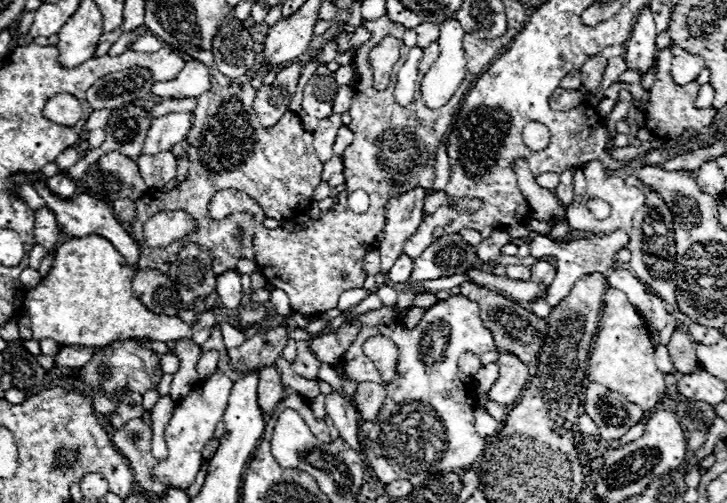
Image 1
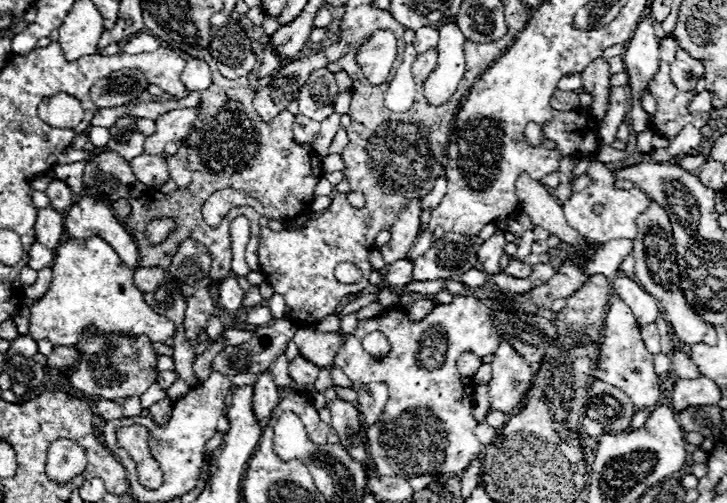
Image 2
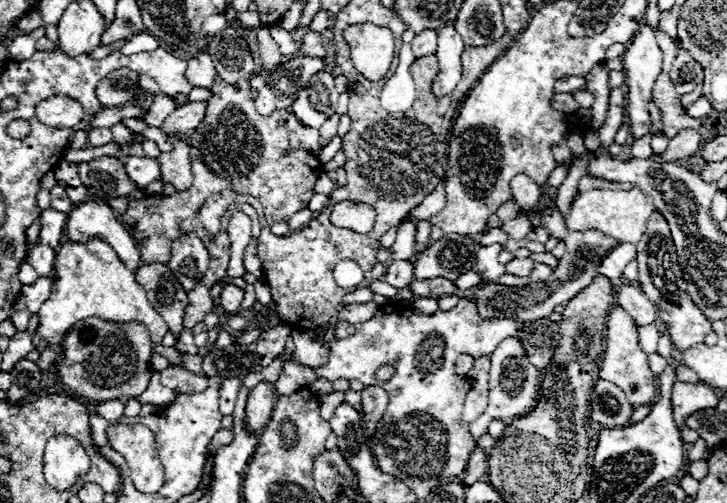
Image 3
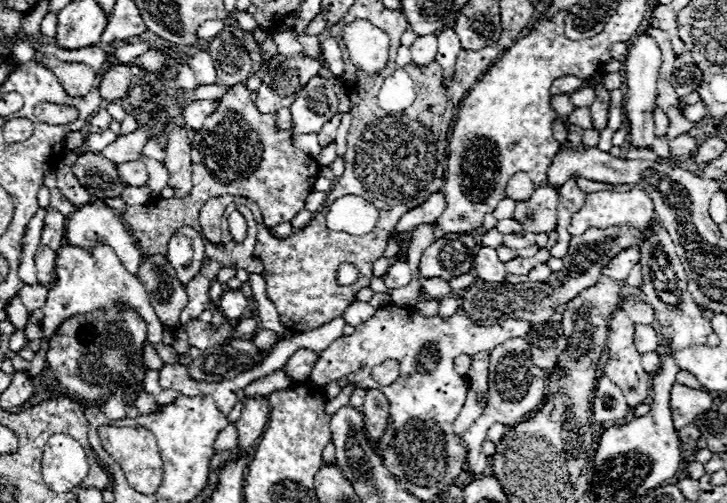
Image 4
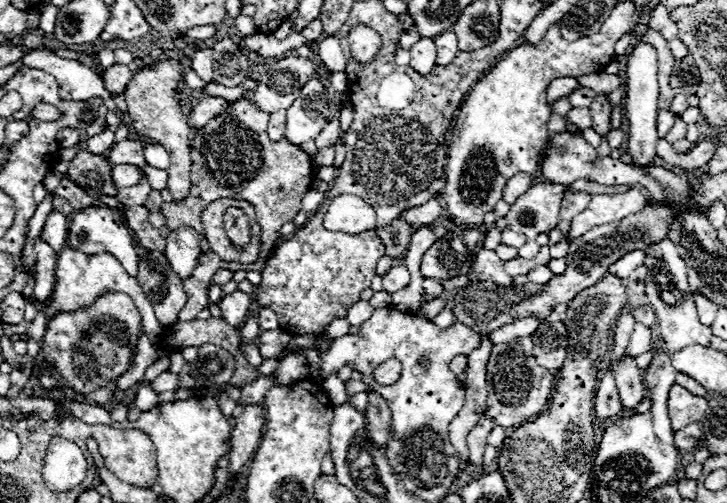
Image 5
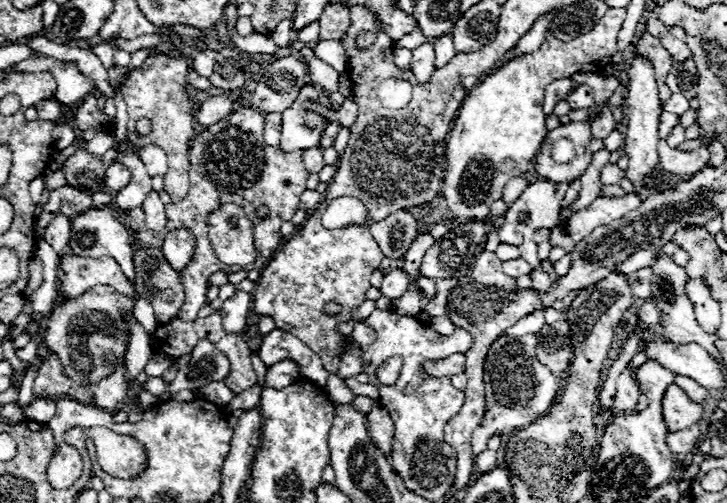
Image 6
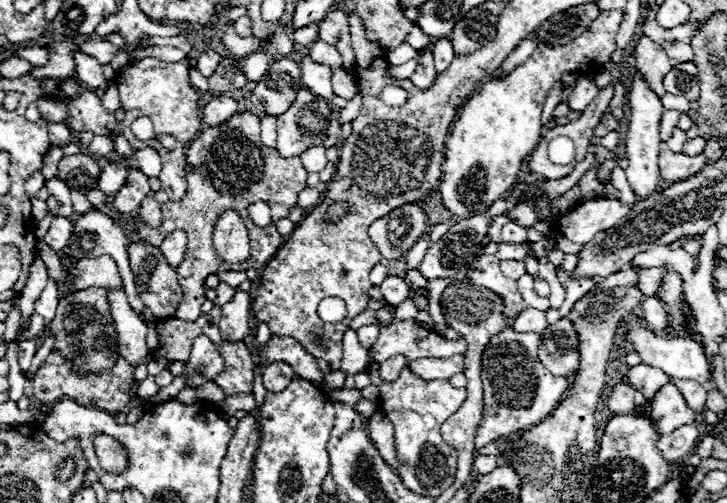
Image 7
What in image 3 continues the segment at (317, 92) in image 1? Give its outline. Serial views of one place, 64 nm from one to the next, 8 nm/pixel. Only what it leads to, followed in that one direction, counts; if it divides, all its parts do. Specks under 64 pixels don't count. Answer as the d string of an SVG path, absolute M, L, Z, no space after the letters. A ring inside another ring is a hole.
M320 70L306 88L298 92L292 104L294 116L308 128L320 128L336 110L338 92L334 86L334 76Z

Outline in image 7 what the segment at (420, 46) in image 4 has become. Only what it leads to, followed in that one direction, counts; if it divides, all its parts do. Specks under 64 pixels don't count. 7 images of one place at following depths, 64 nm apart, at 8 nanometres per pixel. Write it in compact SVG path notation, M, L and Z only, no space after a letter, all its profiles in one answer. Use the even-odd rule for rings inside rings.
M424 52L420 56L420 62L418 62L418 68L416 72L412 74L412 84L416 84L416 88L424 90L424 88L430 88L436 80L436 70L434 70L434 58L432 58L432 52Z

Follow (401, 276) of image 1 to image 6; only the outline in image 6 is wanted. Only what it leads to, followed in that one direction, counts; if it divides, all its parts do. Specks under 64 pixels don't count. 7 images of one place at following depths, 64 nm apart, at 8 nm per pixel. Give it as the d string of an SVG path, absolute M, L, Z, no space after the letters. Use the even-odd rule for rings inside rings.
M392 270L392 272L388 272L386 276L384 276L384 280L382 280L382 286L380 286L380 292L386 296L386 298L390 298L390 300L396 300L396 298L400 298L406 290L408 290L408 284L410 284L410 280L408 280L408 274L404 272L404 270Z

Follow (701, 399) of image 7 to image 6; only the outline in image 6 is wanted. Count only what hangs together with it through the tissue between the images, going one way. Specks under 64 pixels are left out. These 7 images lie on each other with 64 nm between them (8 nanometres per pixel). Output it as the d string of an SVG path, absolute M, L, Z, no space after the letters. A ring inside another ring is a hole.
M674 376L674 384L684 388L684 392L688 392L688 398L696 400L696 404L702 404L706 400L708 390L702 388L700 384L696 384L692 378L688 378L688 376Z

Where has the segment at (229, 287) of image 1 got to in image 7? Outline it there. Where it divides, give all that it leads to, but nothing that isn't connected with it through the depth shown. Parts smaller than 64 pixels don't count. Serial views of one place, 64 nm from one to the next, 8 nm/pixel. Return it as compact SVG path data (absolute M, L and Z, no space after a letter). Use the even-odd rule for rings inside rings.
M236 292L230 302L222 306L220 318L220 332L226 342L244 342L250 330L250 294Z

